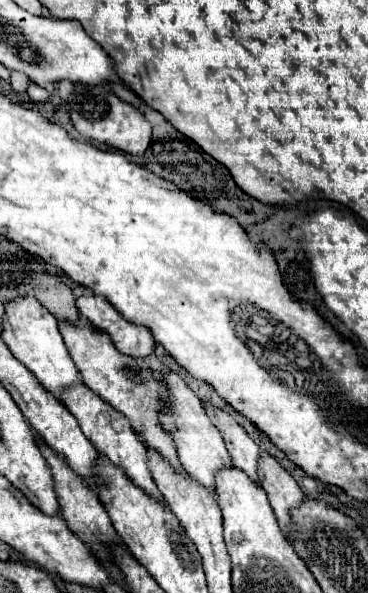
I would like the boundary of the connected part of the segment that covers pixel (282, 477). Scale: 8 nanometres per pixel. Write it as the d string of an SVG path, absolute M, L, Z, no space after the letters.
M262 451L262 459L260 459L260 479L282 533L290 535L290 527L292 527L290 509L298 507L302 499L306 499L302 489L298 487L296 479L266 451Z

